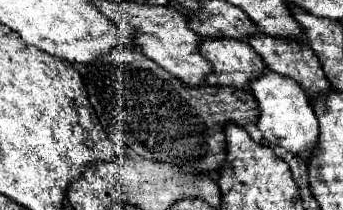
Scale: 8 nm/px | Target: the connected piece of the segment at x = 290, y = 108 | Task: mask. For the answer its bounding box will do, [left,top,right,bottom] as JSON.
[251,71,319,161]

